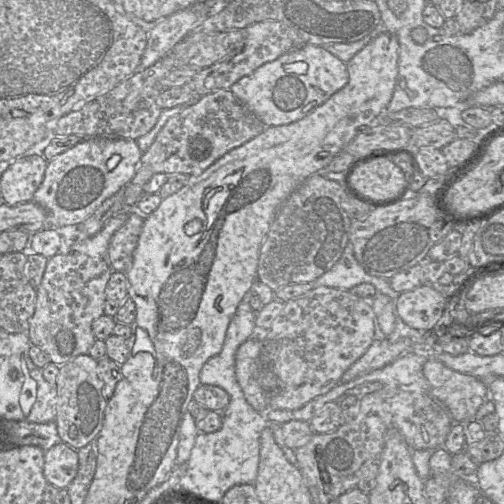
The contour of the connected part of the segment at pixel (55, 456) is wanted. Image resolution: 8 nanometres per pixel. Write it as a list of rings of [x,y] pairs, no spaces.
[[[60,442],[44,452],[43,473],[48,484],[66,489],[79,468],[77,450]]]

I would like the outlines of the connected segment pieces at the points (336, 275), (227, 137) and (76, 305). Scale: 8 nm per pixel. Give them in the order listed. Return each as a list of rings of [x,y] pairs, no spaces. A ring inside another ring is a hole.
[[[350,241],[334,266],[313,282],[308,283],[312,283],[313,289],[326,286],[343,290],[351,290],[361,283],[370,283],[377,289],[378,293],[385,294],[394,301],[400,294],[393,290],[389,280],[372,276],[364,270],[354,255],[354,248]]]
[[[230,89],[205,95],[178,115],[168,119],[149,149],[142,154],[132,180],[125,186],[125,208],[136,208],[144,185],[158,173],[199,175],[234,148],[265,130],[261,120]]]
[[[70,252],[67,254],[57,253],[56,255],[48,259],[42,281],[36,289],[36,306],[35,312],[29,322],[28,337],[33,345],[39,347],[49,355],[52,363],[56,364],[57,366],[61,366],[79,355],[87,354],[89,349],[96,341],[96,338],[92,331],[92,323],[98,317],[104,315],[105,290],[112,272],[113,270],[108,262],[108,254],[107,259],[100,259],[77,252]]]

